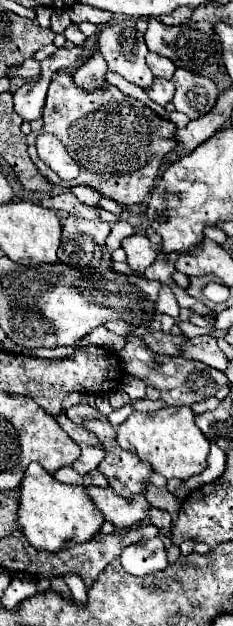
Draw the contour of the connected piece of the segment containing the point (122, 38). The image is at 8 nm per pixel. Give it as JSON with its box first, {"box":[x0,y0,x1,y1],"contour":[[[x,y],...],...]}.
{"box":[98,19,154,89],"contour":[[[122,19],[116,25],[102,29],[98,35],[98,47],[112,73],[122,75],[126,81],[142,89],[152,87],[154,75],[144,61],[148,49],[144,35],[136,31],[136,21]]]}

